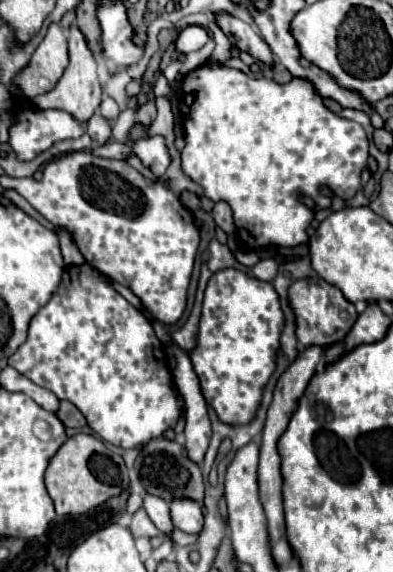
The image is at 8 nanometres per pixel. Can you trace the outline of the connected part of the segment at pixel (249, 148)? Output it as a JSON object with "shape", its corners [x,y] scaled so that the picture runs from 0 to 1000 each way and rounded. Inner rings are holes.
{"shape":[[[542,110],[542,114],[517,114],[506,121],[496,121],[491,128],[481,128],[466,138],[461,149],[461,164],[455,173],[455,189],[466,205],[466,222],[471,222],[471,260],[461,264],[461,278],[466,278],[466,299],[501,316],[506,323],[517,323],[517,334],[532,348],[542,351],[578,351],[593,365],[593,379],[598,379],[598,393],[603,393],[603,414],[608,414],[608,432],[613,435],[639,435],[644,432],[664,432],[664,428],[720,428],[720,432],[751,432],[766,425],[781,425],[781,393],[796,383],[796,369],[786,362],[776,362],[776,355],[766,355],[766,344],[791,344],[807,355],[807,365],[827,365],[842,358],[842,344],[827,344],[817,337],[817,327],[837,327],[858,344],[868,348],[893,348],[908,330],[919,327],[919,299],[934,288],[939,278],[939,250],[934,250],[934,236],[924,229],[924,222],[913,222],[913,215],[888,212],[888,208],[868,208],[863,201],[852,201],[847,194],[837,194],[822,177],[812,173],[812,166],[802,166],[802,156],[791,152],[791,145],[771,142],[771,138],[740,138],[740,145],[730,149],[710,149],[695,138],[639,138],[623,128],[603,124],[603,121],[583,121],[573,114]],[[623,407],[639,411],[639,425],[623,421]]]}

